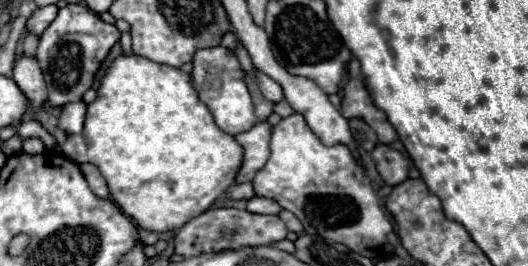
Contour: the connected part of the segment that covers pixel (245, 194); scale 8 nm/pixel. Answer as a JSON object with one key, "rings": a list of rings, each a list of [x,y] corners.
{"rings":[[[245,182],[245,184],[239,184],[239,186],[233,184],[233,186],[225,192],[225,196],[227,196],[227,198],[233,198],[233,200],[249,200],[249,198],[255,196],[255,192],[253,192],[251,182]]]}

